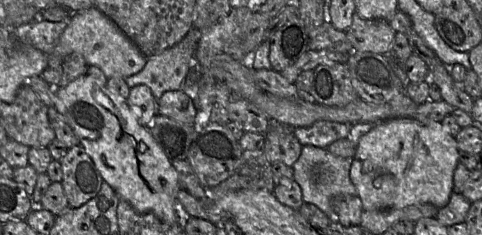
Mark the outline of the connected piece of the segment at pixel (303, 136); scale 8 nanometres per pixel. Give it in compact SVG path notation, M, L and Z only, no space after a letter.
M320 120L309 127L291 127L302 146L327 149L336 140L348 138L352 124Z

